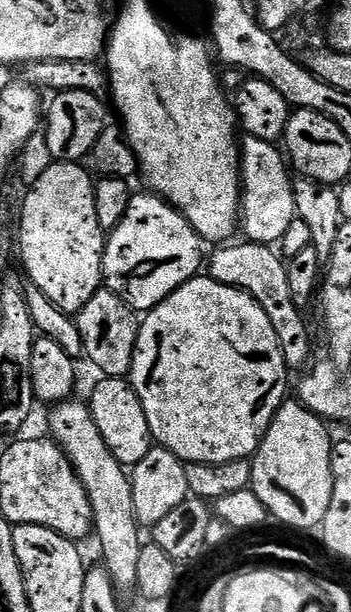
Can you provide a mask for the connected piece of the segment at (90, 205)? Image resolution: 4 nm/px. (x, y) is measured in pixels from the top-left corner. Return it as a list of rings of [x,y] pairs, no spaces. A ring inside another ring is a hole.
[[[55,162],[48,168],[48,172],[44,172],[44,176],[40,176],[40,180],[36,180],[29,187],[30,190],[26,194],[26,199],[22,202],[22,219],[18,222],[18,250],[22,253],[22,266],[26,269],[26,274],[30,277],[29,285],[33,289],[44,292],[44,296],[48,296],[48,300],[52,304],[56,304],[58,310],[64,311],[66,314],[74,316],[79,310],[84,308],[84,304],[88,304],[88,300],[92,300],[92,296],[96,296],[98,290],[103,289],[104,279],[102,276],[102,261],[104,260],[104,252],[106,251],[107,235],[102,229],[100,220],[96,220],[96,192],[94,191],[95,179],[90,178],[90,174],[85,170],[82,162]]]

